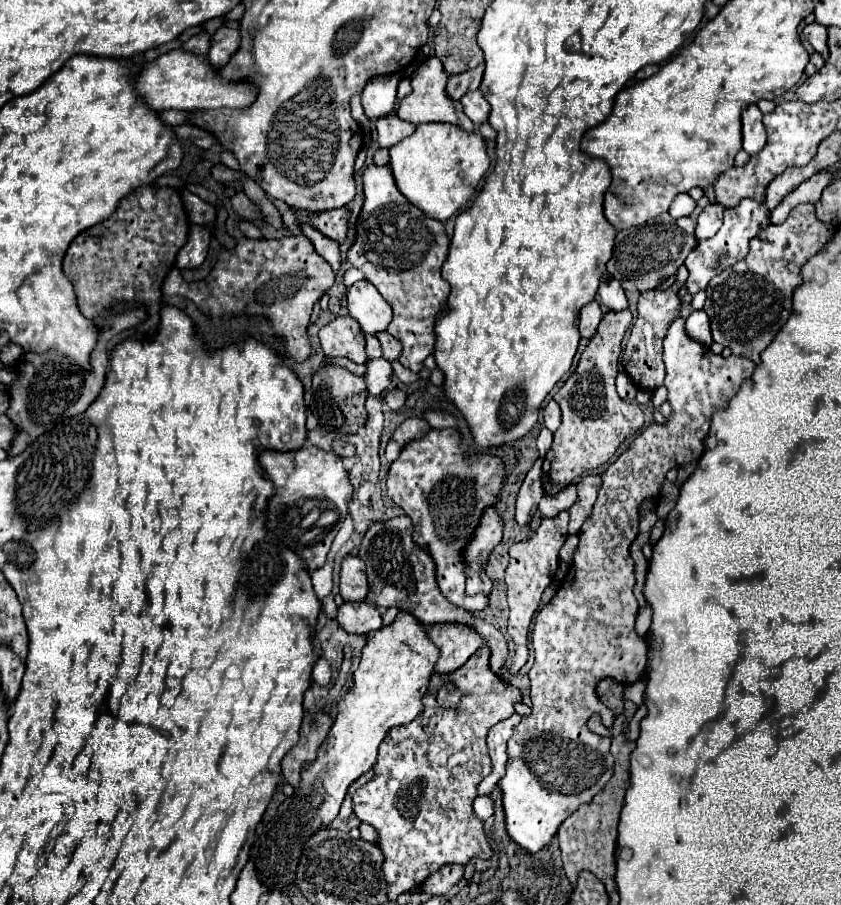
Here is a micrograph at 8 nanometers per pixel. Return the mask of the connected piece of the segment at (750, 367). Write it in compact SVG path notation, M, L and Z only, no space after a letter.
M676 318L670 326L668 326L668 334L664 338L664 364L666 364L666 380L664 380L664 386L668 388L668 402L672 406L672 414L668 416L668 420L664 424L648 424L644 426L638 434L636 434L636 440L626 448L626 452L622 452L616 462L612 462L606 472L600 474L602 478L602 486L600 486L600 492L598 492L598 500L590 512L590 516L586 518L586 522L582 524L580 528L580 542L578 542L578 548L576 548L576 554L574 554L572 560L572 566L568 570L567 576L562 582L562 586L558 588L556 596L538 612L536 616L536 622L534 622L534 630L532 630L532 646L534 646L534 666L530 668L528 676L530 676L530 682L532 682L532 714L530 716L522 716L520 724L514 728L514 734L512 738L508 740L508 746L506 746L506 752L508 752L508 762L506 762L506 774L500 778L498 782L498 788L502 790L502 804L504 804L504 822L506 822L506 832L508 836L520 846L524 848L526 852L538 852L542 850L550 838L556 834L558 826L584 802L590 802L594 798L594 794L598 794L604 784L610 780L612 776L612 766L614 766L614 758L610 756L610 740L612 738L604 738L604 736L598 736L594 732L588 730L586 726L586 720L590 718L592 712L598 712L602 716L602 724L606 726L612 726L612 720L614 720L614 712L610 708L604 708L604 704L598 700L596 696L596 684L600 678L614 678L616 682L630 684L640 680L642 674L646 672L646 664L648 664L648 644L636 634L634 630L634 620L636 620L636 614L638 614L638 602L632 594L632 588L634 588L634 560L630 556L630 544L634 542L636 534L638 534L638 508L640 508L640 502L644 498L656 498L660 494L660 486L662 486L662 480L666 476L668 470L676 468L676 466L682 466L686 462L692 462L692 460L698 460L704 452L704 438L708 434L708 428L710 428L710 418L712 414L718 410L718 408L724 408L728 404L728 400L738 392L740 384L744 378L750 378L756 364L752 360L746 360L746 358L738 358L738 356L728 356L724 358L722 354L714 354L710 348L694 342L690 336L686 336L684 332L684 318Z

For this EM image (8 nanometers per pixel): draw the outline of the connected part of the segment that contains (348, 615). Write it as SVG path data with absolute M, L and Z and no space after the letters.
M344 602L338 608L336 616L338 624L350 632L350 634L368 634L372 630L382 628L382 618L376 606L370 606L368 602Z

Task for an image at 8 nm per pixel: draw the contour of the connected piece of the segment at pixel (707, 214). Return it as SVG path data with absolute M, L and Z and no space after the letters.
M710 202L698 216L698 224L696 224L696 238L704 240L710 238L718 232L718 228L722 226L722 218L724 218L724 204L720 202Z

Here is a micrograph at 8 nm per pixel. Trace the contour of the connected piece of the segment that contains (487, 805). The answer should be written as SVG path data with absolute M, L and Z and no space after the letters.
M478 796L478 798L474 800L474 814L476 814L480 820L490 818L492 812L494 812L494 808L492 808L492 800L490 800L488 796Z

